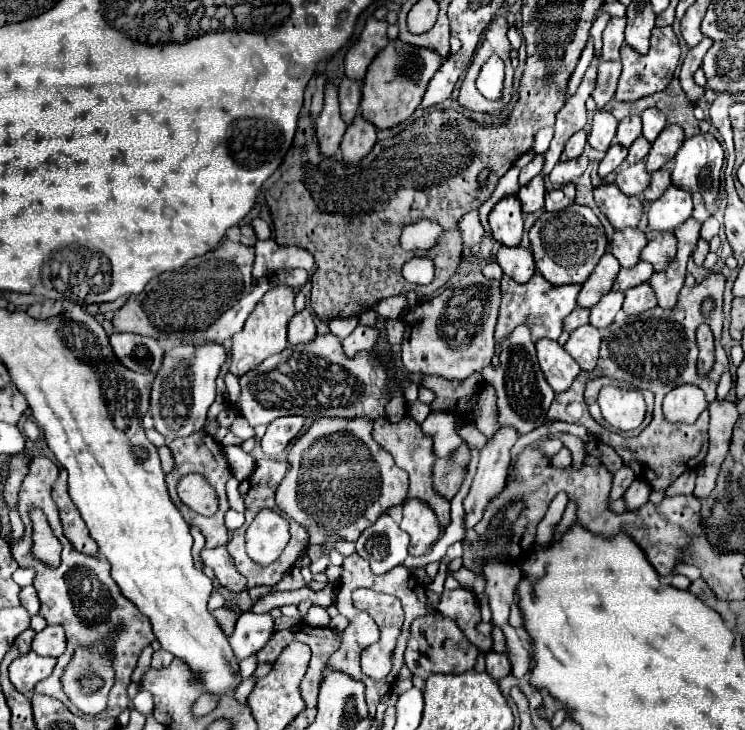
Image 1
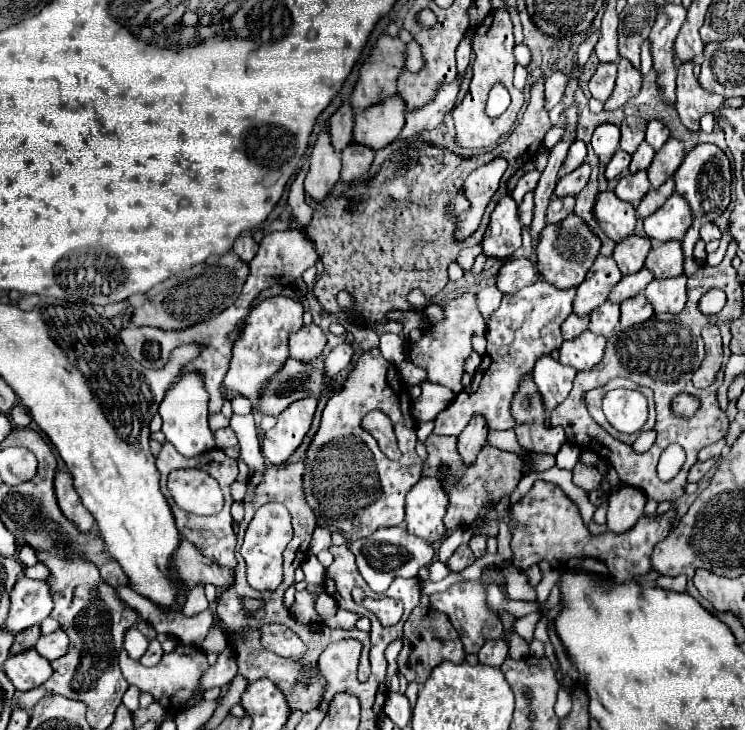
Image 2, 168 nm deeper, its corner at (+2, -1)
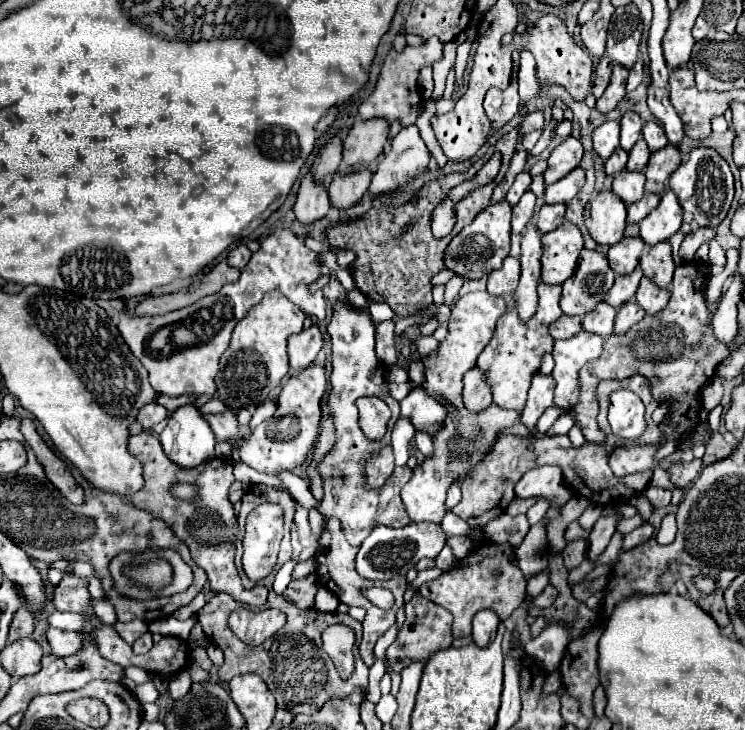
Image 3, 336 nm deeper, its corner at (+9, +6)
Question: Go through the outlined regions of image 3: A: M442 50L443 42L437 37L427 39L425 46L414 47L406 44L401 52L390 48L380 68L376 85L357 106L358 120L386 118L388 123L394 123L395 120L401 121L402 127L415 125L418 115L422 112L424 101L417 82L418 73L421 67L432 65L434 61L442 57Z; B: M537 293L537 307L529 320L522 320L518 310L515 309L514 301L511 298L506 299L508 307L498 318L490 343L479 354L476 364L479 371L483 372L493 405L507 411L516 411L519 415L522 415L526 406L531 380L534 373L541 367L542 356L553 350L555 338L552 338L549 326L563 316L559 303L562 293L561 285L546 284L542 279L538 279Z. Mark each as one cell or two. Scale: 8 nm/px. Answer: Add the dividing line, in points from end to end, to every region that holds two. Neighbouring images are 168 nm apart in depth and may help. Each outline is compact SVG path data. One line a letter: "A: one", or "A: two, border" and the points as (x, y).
A: one
B: one

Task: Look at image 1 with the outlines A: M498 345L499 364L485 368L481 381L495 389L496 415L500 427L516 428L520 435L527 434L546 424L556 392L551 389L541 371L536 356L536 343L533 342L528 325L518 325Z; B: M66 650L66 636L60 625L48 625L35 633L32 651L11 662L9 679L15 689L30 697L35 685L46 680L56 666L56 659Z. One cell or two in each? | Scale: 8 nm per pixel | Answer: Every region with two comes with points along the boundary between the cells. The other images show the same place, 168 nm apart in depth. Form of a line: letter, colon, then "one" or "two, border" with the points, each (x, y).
A: one
B: two, border (31, 651), (43, 656), (56, 658)

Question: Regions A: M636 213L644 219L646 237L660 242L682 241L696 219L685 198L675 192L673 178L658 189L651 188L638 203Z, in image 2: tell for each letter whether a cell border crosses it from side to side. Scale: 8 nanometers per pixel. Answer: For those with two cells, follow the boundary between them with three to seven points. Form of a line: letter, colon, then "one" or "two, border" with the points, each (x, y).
A: two, border (674, 191), (657, 210), (649, 214), (645, 219)

